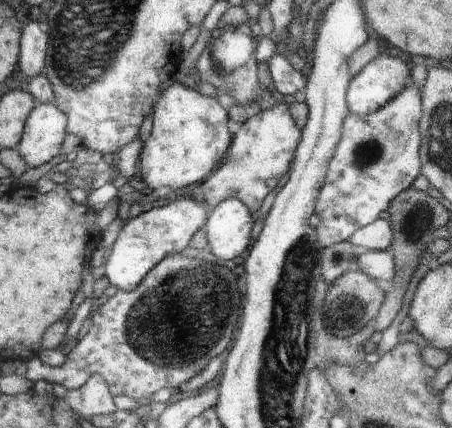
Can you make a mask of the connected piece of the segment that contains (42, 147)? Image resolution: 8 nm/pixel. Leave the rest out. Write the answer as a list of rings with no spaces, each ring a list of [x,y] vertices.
[[[54,103],[39,104],[38,108],[29,115],[29,121],[25,123],[25,137],[22,138],[21,146],[18,146],[17,150],[30,168],[39,167],[50,158],[60,155],[60,144],[64,142],[67,130],[66,116],[64,111],[54,106]]]

